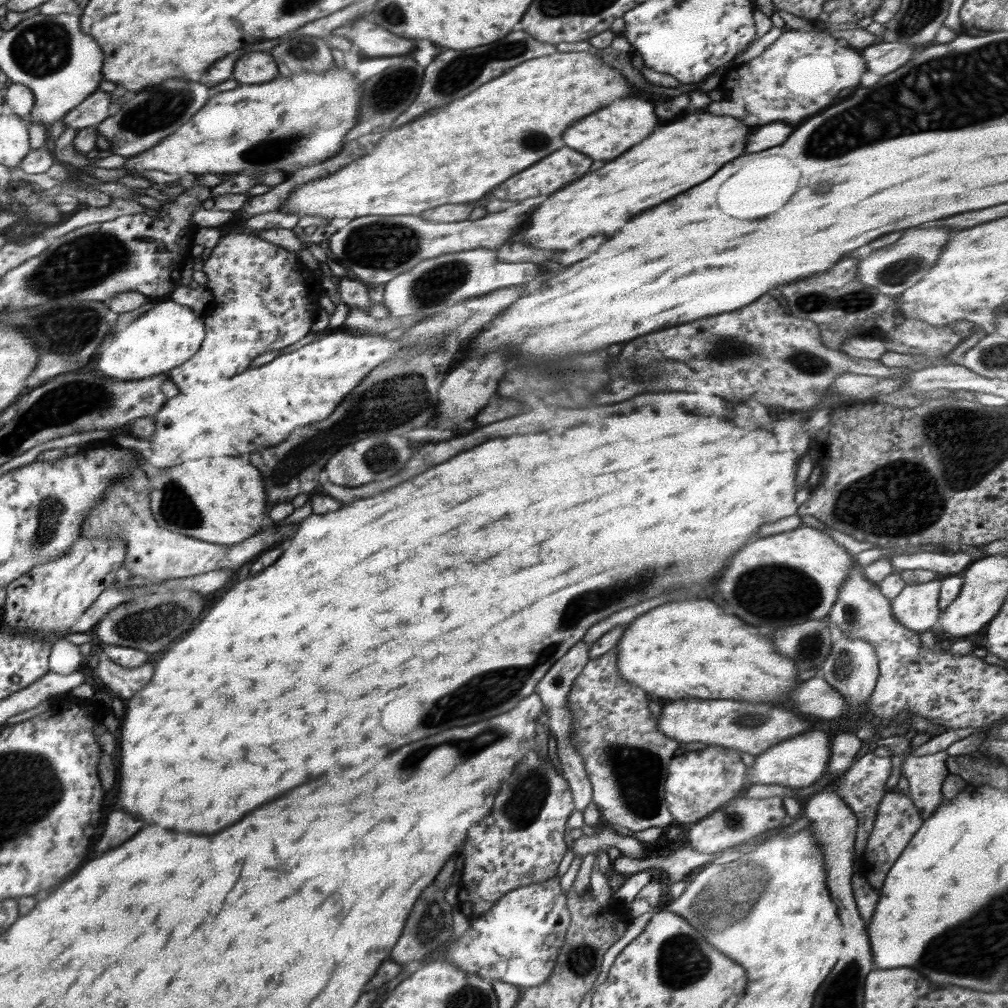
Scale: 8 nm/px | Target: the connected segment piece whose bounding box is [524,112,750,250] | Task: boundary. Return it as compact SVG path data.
M696 112L684 120L662 126L620 158L546 198L538 206L536 216L532 214L524 244L542 250L564 250L600 232L612 236L636 214L708 180L726 162L742 156L748 134L748 128L738 118L708 112Z

